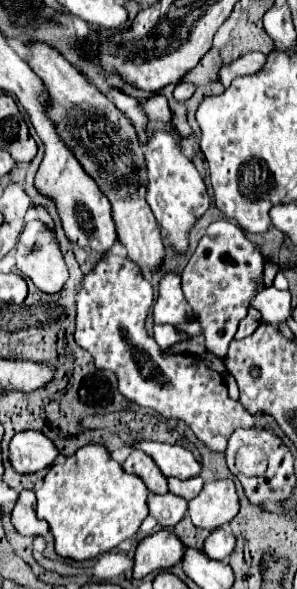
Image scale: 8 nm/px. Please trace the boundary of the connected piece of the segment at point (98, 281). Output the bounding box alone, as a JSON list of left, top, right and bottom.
[76,254,262,452]

